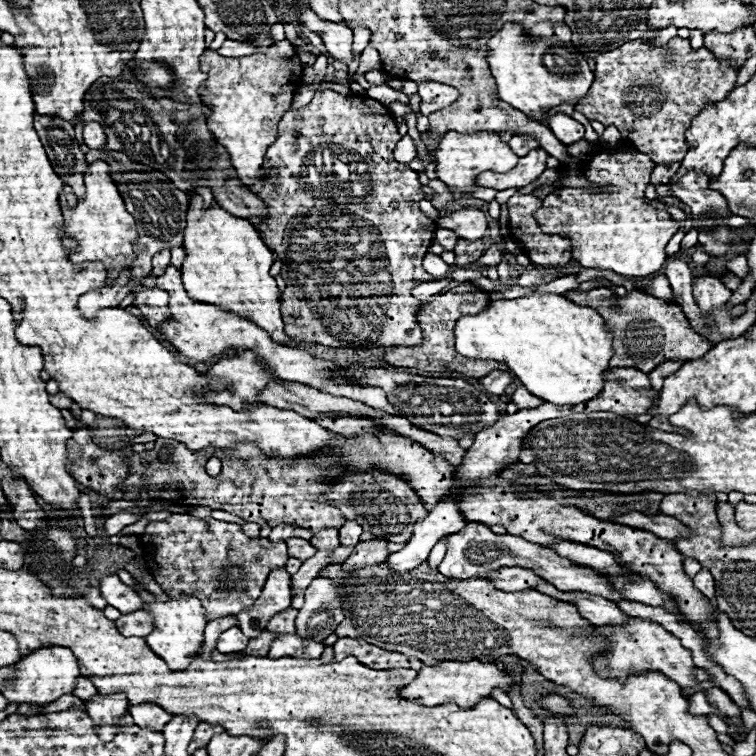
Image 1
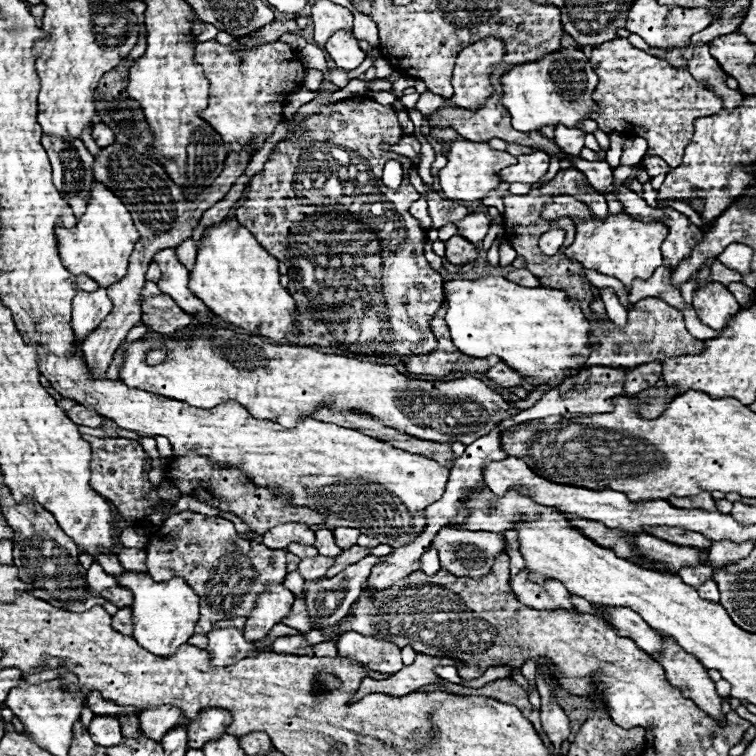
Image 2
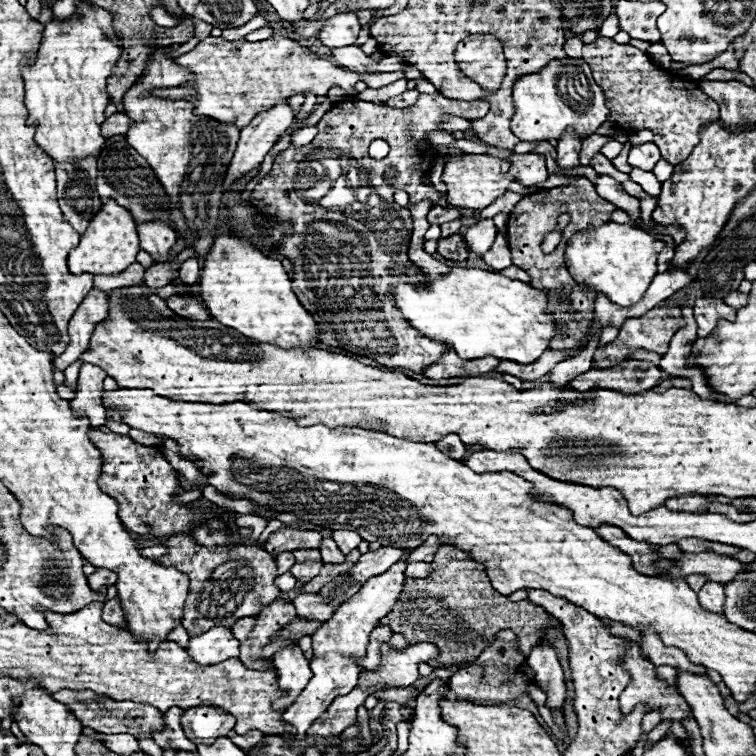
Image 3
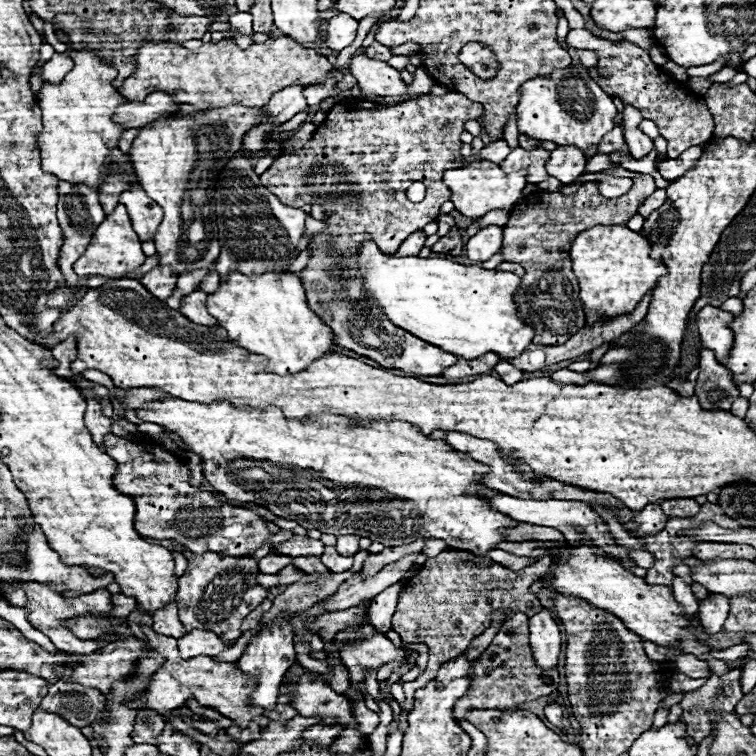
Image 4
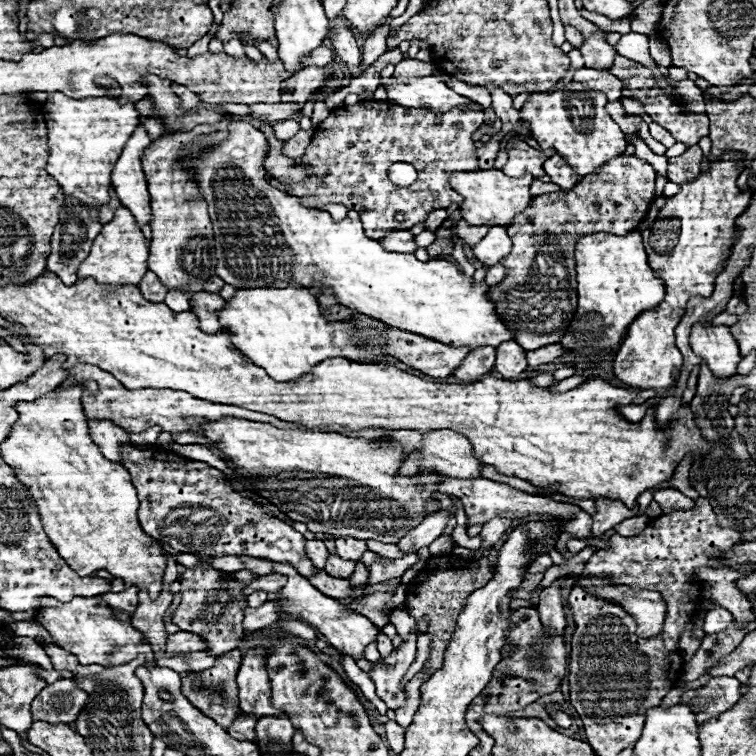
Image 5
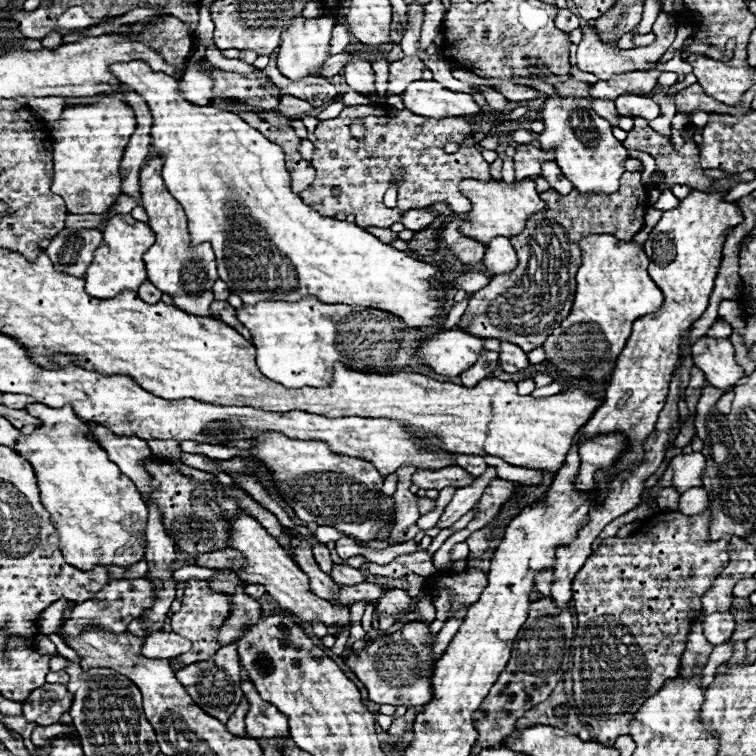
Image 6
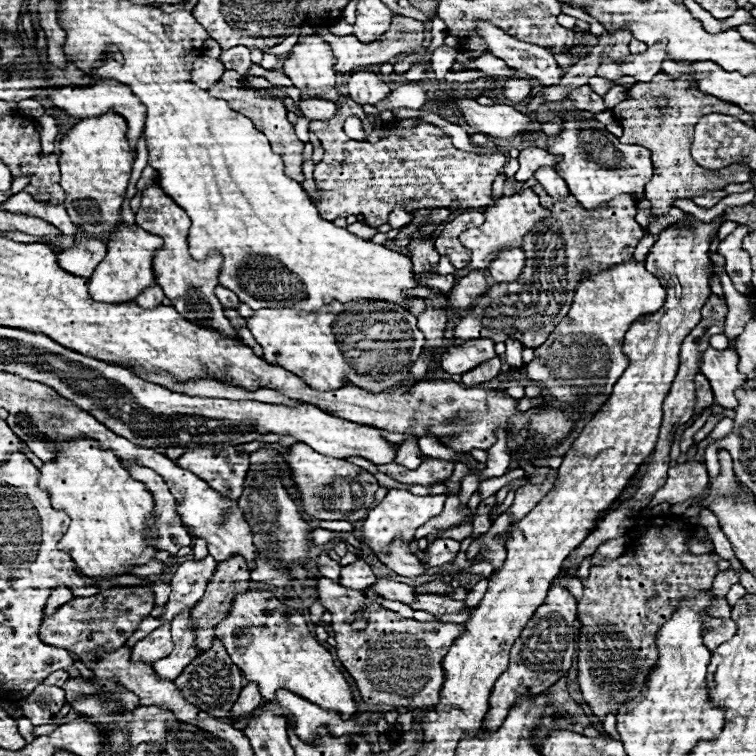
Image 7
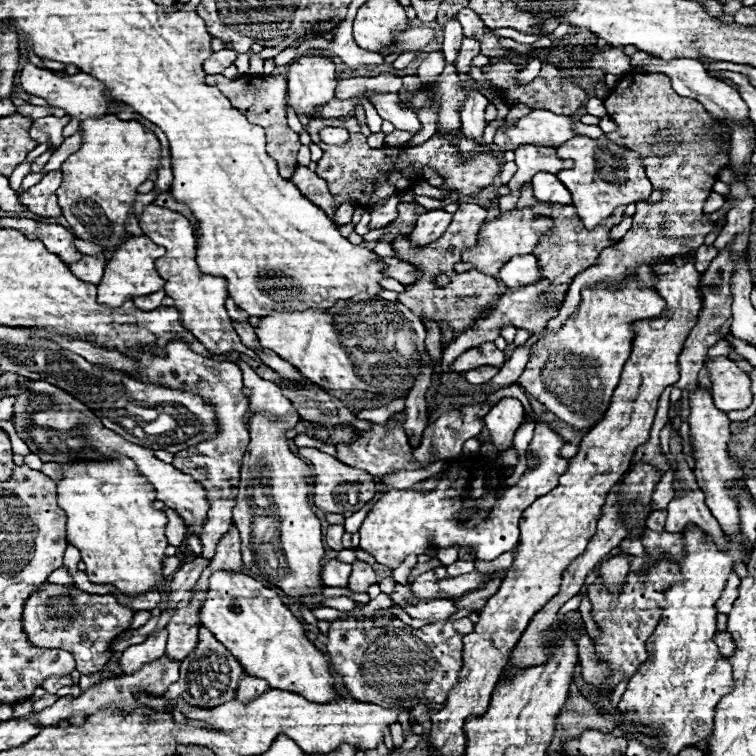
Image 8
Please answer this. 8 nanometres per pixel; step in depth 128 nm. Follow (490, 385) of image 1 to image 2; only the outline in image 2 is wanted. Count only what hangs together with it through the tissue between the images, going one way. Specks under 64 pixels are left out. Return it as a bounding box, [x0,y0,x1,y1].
[486,362,524,388]

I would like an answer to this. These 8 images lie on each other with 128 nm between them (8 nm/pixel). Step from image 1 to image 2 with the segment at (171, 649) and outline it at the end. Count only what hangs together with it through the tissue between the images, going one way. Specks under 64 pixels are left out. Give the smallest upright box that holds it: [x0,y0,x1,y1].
[124,572,200,658]

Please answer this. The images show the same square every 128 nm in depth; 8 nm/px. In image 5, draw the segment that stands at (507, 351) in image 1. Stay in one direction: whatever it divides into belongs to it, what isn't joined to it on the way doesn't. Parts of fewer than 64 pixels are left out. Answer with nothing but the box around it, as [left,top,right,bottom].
[194,120,514,350]

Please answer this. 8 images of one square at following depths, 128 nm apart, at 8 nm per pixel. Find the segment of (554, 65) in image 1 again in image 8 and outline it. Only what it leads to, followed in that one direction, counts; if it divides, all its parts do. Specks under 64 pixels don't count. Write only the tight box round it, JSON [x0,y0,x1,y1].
[556,134,652,230]

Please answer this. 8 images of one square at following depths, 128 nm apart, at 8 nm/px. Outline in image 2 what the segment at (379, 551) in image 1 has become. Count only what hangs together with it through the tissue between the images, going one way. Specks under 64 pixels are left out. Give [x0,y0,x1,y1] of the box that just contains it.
[326,546,372,578]

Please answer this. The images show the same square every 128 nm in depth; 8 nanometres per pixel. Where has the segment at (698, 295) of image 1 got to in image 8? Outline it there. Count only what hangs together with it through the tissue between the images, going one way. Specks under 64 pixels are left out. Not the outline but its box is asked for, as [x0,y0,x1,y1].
[704,356,752,410]

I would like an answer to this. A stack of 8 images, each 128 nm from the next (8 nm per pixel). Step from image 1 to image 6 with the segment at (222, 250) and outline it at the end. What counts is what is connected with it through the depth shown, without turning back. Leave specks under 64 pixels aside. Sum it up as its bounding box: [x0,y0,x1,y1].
[236,298,422,388]

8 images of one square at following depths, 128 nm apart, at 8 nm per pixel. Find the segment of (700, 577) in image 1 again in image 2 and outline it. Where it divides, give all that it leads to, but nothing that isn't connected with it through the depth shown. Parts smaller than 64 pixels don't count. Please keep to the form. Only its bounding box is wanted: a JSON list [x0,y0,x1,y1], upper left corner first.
[698,580,718,602]

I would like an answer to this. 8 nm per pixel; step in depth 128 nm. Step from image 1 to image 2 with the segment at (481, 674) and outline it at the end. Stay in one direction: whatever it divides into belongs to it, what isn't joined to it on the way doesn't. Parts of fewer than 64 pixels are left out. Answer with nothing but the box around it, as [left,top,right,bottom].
[354,654,462,700]

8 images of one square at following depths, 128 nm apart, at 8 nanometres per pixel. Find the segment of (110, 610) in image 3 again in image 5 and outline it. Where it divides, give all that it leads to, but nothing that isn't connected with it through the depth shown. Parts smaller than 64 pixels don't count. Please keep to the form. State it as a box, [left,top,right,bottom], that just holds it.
[102,588,138,612]

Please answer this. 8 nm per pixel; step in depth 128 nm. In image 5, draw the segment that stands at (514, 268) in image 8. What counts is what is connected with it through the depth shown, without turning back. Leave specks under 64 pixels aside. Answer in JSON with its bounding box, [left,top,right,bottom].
[472,226,512,266]

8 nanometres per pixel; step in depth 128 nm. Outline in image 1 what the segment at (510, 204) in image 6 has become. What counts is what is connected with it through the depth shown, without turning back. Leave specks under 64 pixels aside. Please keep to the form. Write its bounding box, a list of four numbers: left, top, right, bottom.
[434,132,518,194]

